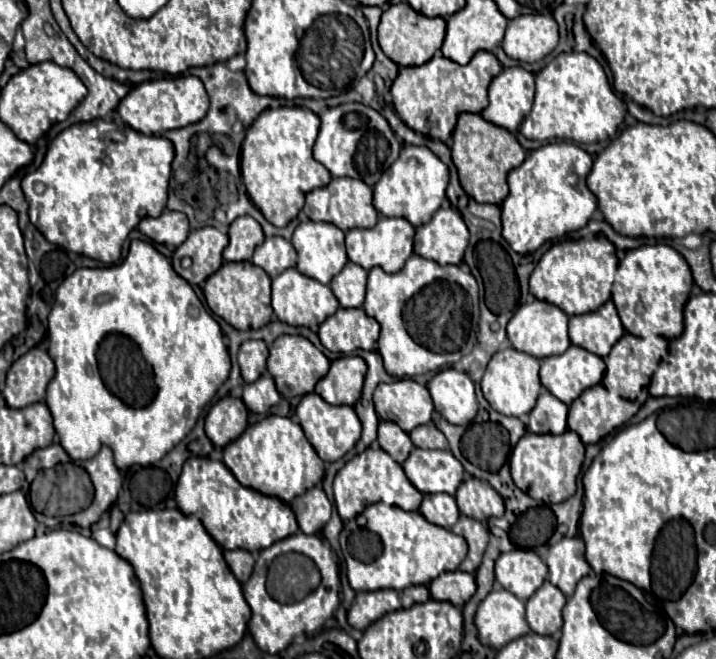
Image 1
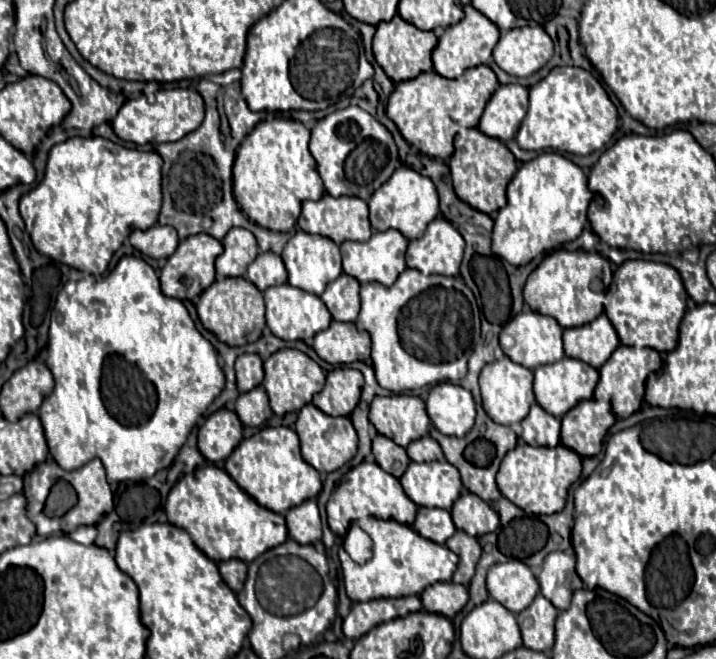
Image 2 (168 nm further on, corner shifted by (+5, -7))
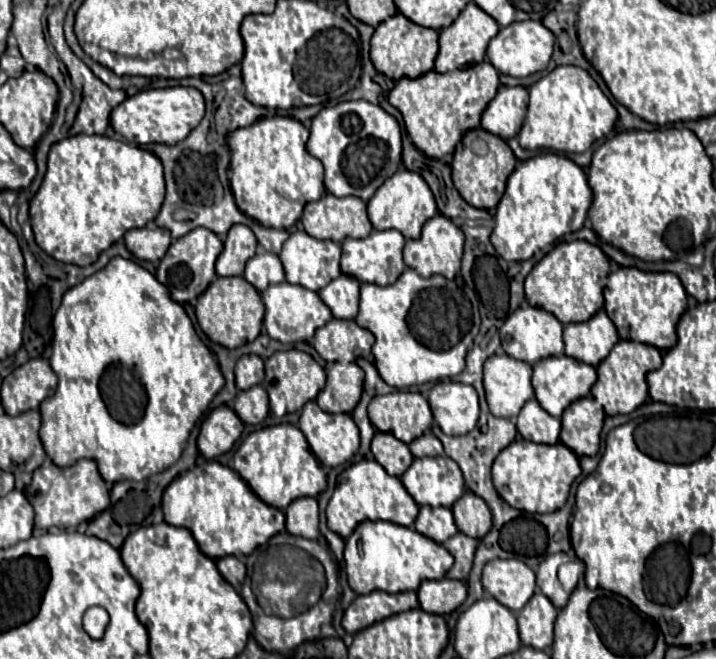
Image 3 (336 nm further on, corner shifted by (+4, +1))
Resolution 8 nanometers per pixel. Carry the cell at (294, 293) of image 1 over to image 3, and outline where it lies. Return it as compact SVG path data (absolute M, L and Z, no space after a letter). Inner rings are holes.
M289 282L271 284L271 288L267 288L261 294L261 298L265 302L265 320L263 320L265 330L273 340L283 342L283 344L309 342L313 338L315 330L333 318L331 310L321 302L317 292L311 292L303 286L293 286Z

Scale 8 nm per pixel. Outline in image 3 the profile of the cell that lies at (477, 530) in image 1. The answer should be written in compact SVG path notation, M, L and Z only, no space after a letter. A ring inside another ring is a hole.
M457 532L443 546L455 558L455 564L447 572L447 578L455 578L455 580L463 580L465 582L467 576L469 576L469 572L471 572L471 566L473 566L473 554L475 554L475 548L477 548L477 540L469 538L469 536L461 534L461 532Z

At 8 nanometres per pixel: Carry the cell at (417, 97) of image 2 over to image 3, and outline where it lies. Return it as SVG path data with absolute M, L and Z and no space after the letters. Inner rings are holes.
M481 62L463 70L455 70L455 72L447 72L447 74L439 74L435 70L409 80L409 78L401 78L395 88L389 94L389 102L403 114L403 122L407 128L407 134L411 136L413 144L429 158L435 160L443 160L445 156L453 156L457 142L465 136L465 132L475 130L481 122L481 114L487 108L487 104L495 98L499 88L499 74L497 70L489 64L489 62Z

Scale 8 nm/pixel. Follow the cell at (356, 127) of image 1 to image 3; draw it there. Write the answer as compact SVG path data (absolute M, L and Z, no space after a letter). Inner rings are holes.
M365 100L339 102L333 108L323 108L313 118L307 152L323 162L327 192L333 196L357 196L367 202L401 166L401 128L381 106Z

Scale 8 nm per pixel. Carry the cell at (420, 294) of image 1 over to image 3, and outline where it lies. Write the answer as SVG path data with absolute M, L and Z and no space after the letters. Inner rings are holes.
M407 268L395 284L377 286L377 284L361 284L359 314L355 318L357 326L367 328L375 336L373 356L375 368L381 378L393 388L419 386L425 382L441 382L449 380L465 368L465 354L473 346L473 338L479 332L479 298L473 290L469 290L463 280L447 280L443 276L423 278L415 270Z

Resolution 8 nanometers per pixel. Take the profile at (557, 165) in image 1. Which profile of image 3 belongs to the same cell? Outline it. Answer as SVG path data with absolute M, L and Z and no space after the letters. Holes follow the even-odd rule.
M545 152L519 162L495 212L491 244L505 260L529 260L537 250L553 246L561 236L577 232L591 206L593 192L585 172L565 156Z

